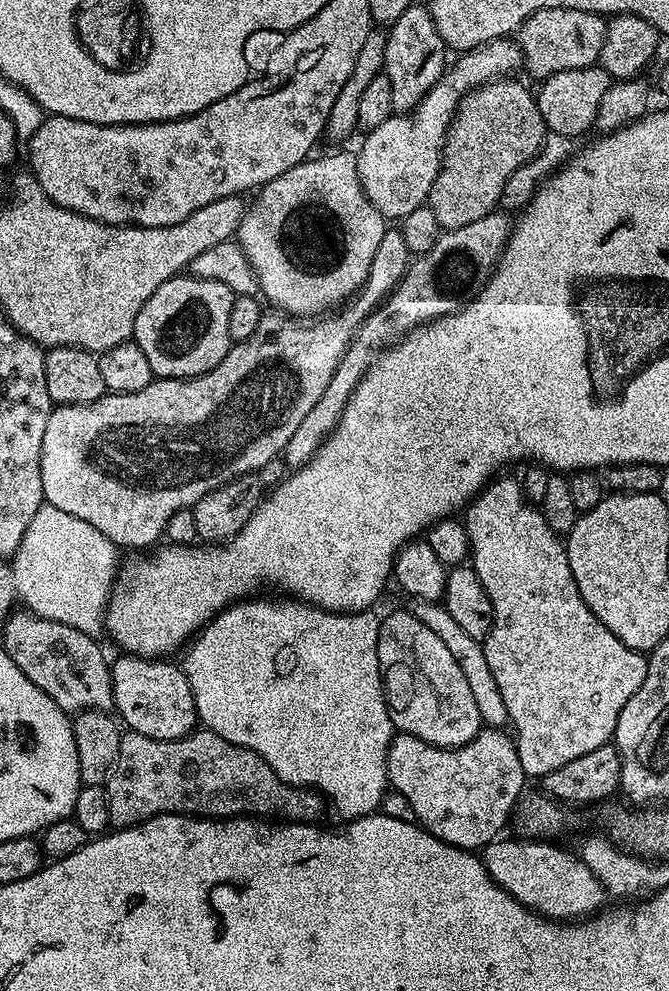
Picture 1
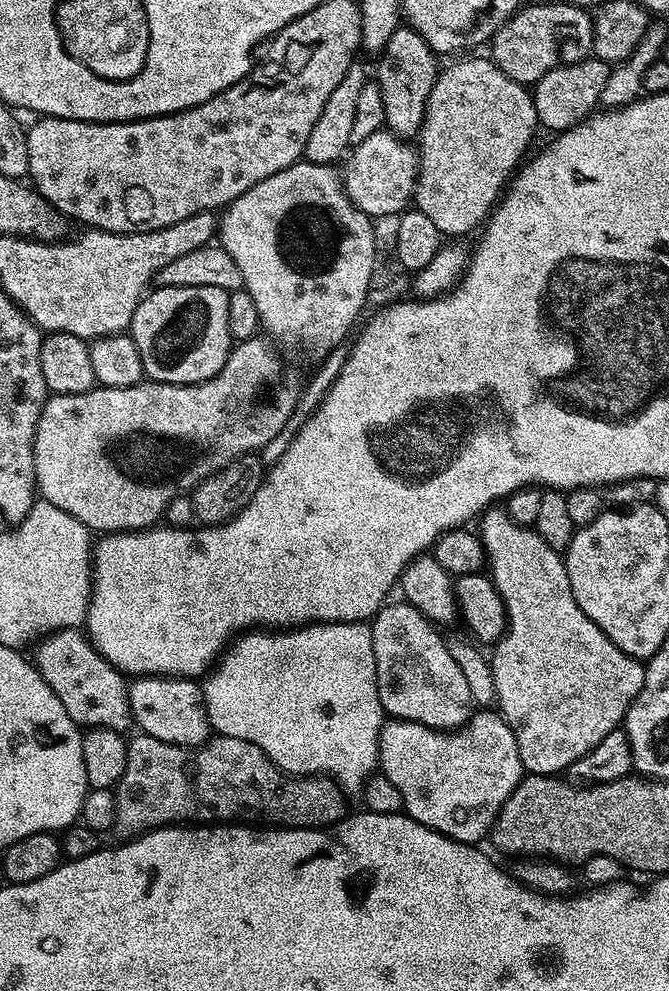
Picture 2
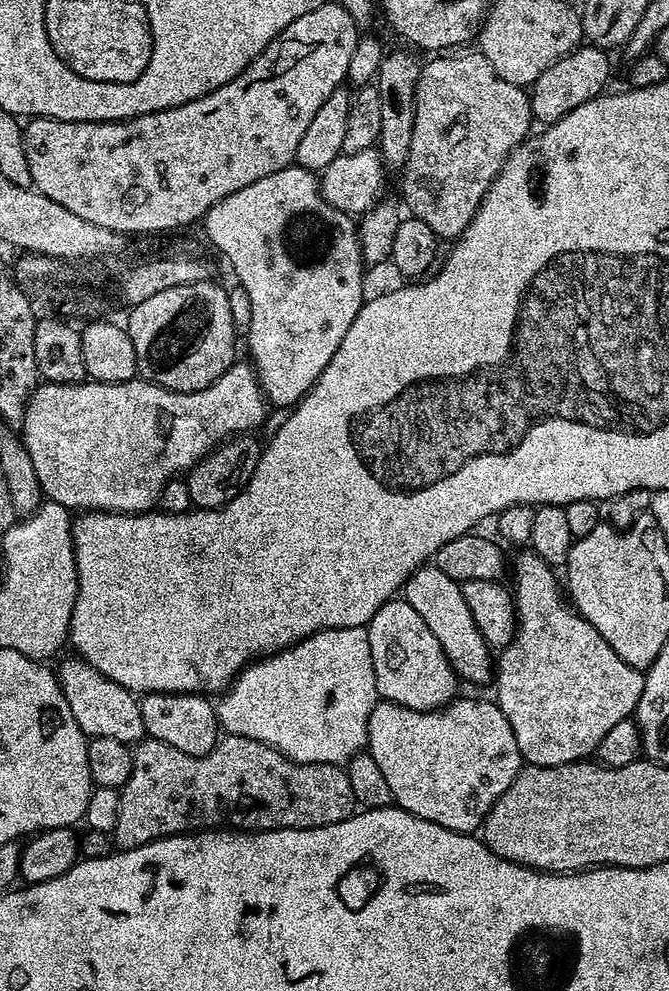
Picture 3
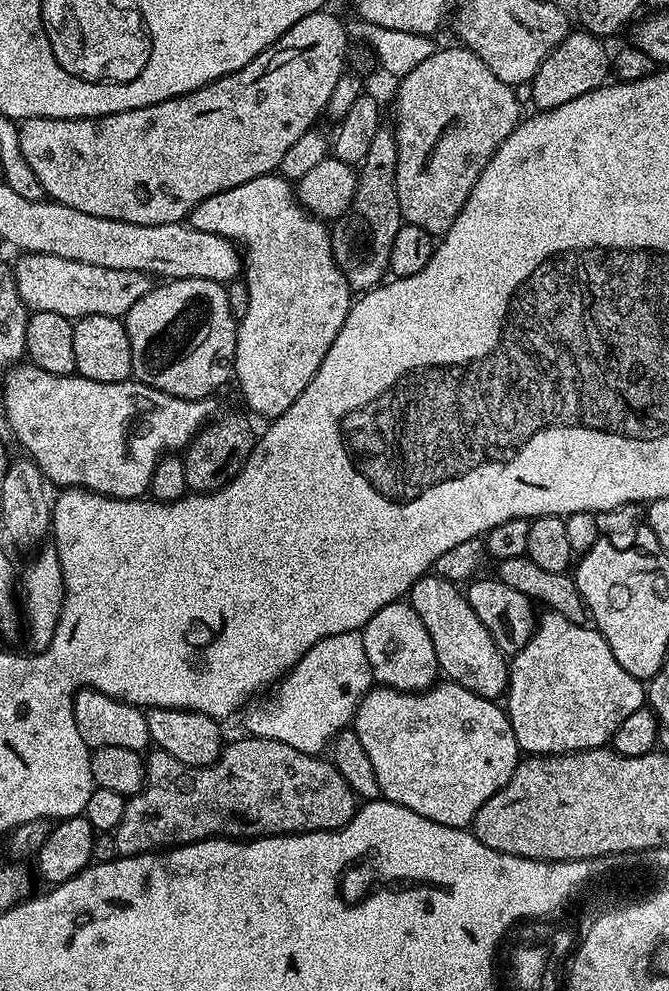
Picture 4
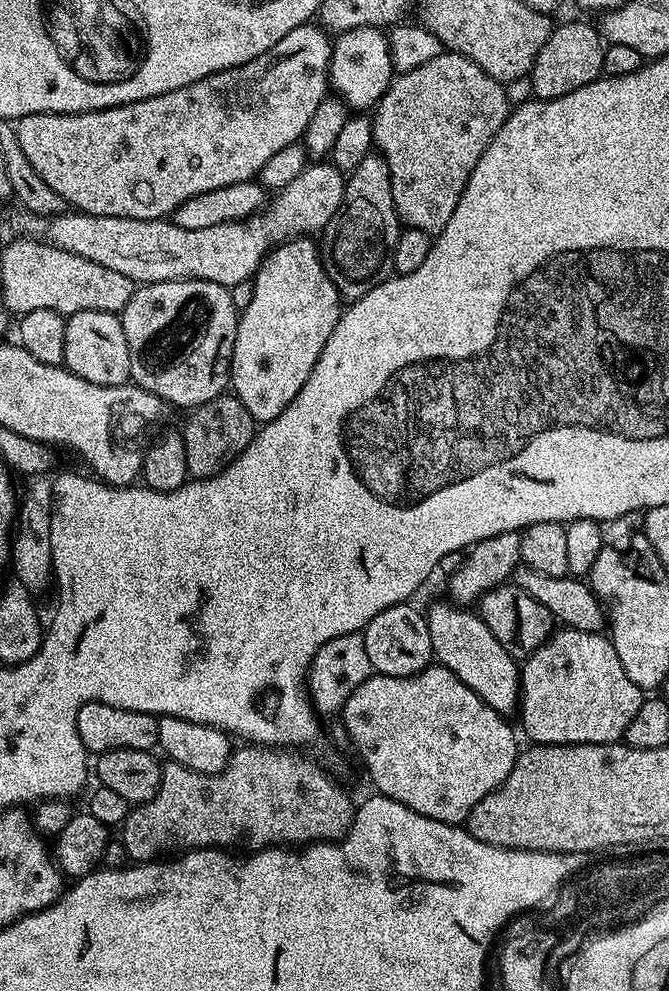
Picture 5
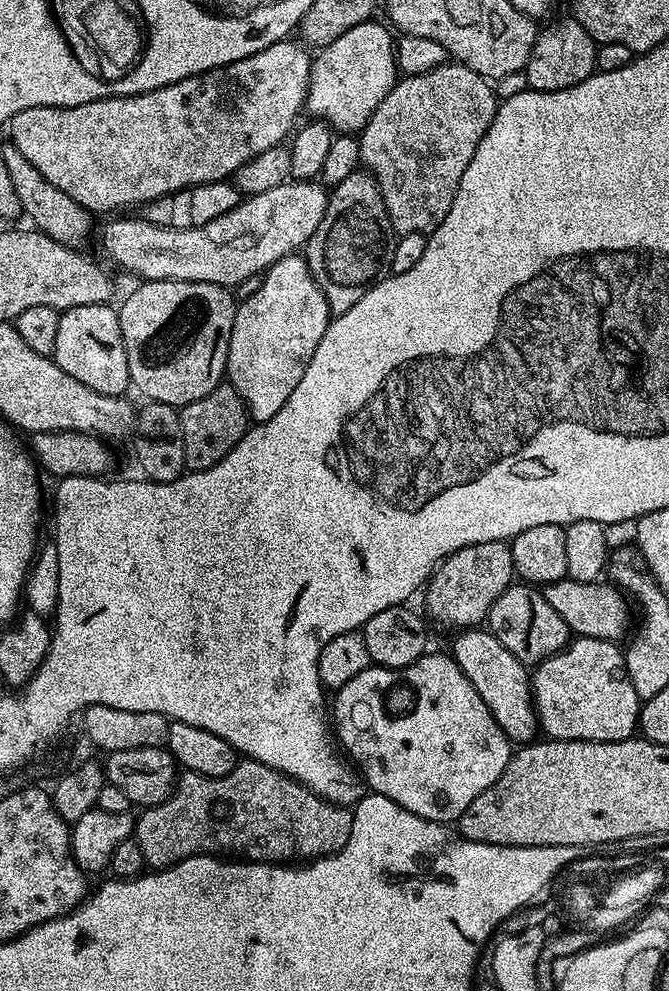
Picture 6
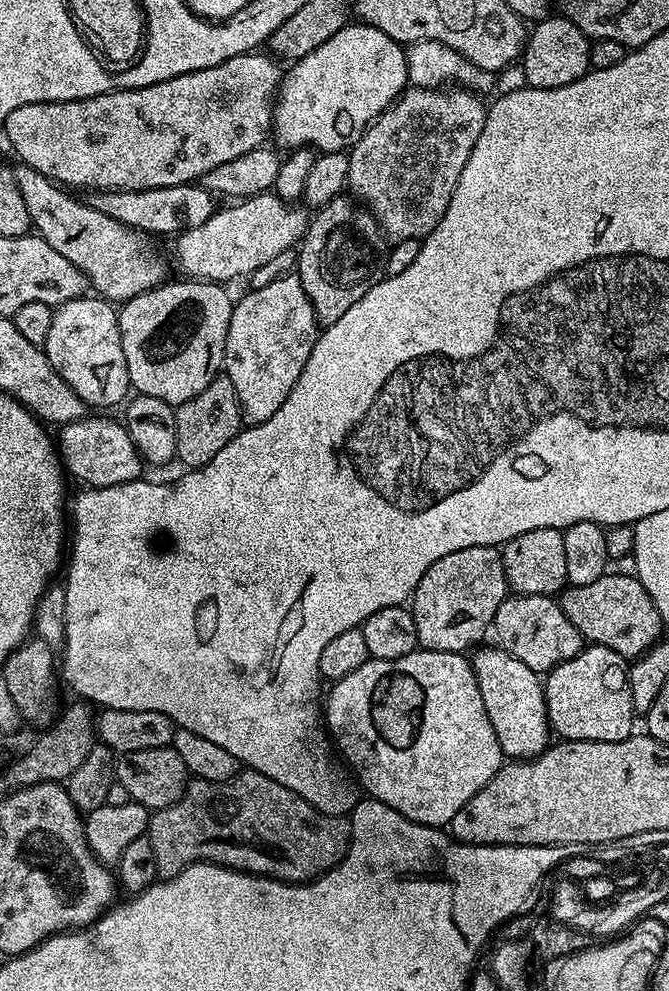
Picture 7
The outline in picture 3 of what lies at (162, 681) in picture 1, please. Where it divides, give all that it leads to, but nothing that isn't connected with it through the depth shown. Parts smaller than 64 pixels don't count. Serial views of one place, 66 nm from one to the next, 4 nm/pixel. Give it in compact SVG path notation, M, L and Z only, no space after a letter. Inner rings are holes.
M150 692L139 697L142 726L151 739L166 742L182 754L210 754L222 735L216 704L207 695L195 692Z

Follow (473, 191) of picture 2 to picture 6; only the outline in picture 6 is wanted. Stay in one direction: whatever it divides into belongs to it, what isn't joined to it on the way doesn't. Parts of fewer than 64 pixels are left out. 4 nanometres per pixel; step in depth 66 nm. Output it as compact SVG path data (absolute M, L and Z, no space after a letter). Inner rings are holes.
M445 62L434 70L404 76L378 102L374 114L359 133L360 163L380 184L380 193L392 219L392 229L400 236L422 232L430 234L450 214L454 194L466 174L466 166L478 150L478 142L486 134L498 107L498 96L492 93L493 85L464 64Z

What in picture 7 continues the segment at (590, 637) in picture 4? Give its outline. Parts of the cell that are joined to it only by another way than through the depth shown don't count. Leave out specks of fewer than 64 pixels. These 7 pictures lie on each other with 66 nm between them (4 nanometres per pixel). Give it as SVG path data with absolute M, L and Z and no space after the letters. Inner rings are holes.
M589 643L574 658L562 662L547 673L544 697L548 702L548 719L557 737L566 740L593 740L594 742L622 742L633 735L632 719L638 716L630 698L628 668L623 656L601 644Z

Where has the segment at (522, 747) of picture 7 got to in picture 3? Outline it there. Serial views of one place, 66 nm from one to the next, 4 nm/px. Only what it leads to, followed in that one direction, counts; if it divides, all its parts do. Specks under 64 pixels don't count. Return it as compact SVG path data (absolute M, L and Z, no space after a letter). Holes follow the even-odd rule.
M429 562L410 574L402 589L402 598L414 606L416 613L422 614L422 622L426 622L434 638L438 638L450 666L461 681L484 684L488 680L489 683L494 676L494 652L482 638L482 630L478 630L474 622L470 606L466 606L466 598L462 598L460 586L457 580L442 574L435 563Z

